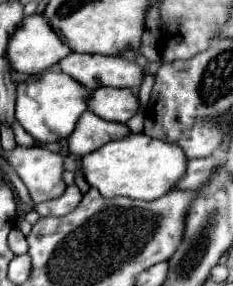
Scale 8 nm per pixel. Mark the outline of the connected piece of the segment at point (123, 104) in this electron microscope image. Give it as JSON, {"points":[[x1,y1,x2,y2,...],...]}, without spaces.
{"points":[[97,87,89,93,87,107,91,113,99,115,105,121,127,123,137,111,137,97,127,89]]}

